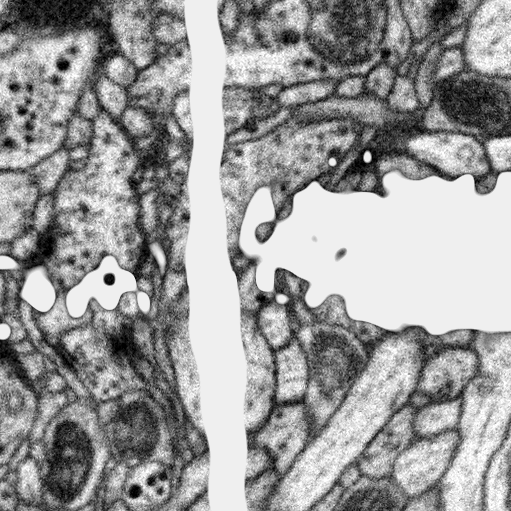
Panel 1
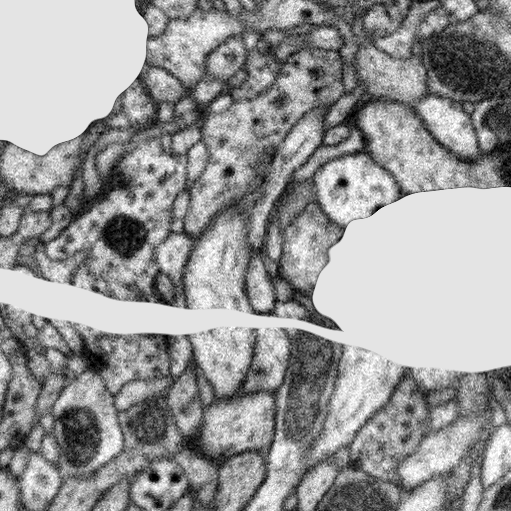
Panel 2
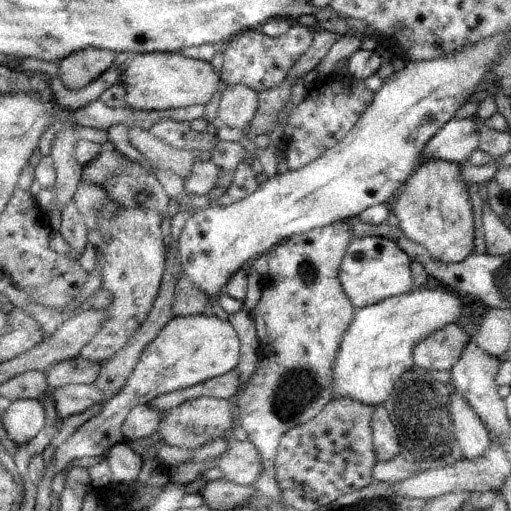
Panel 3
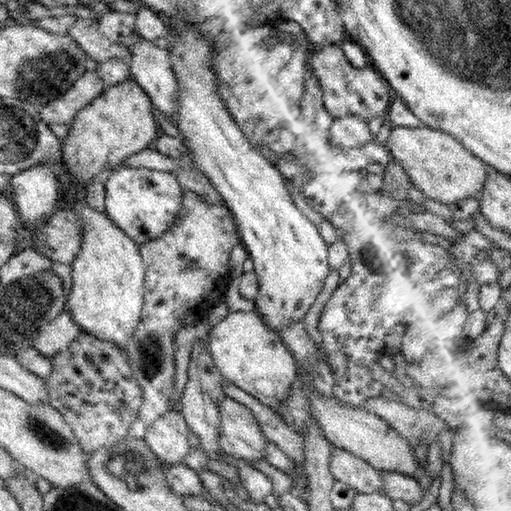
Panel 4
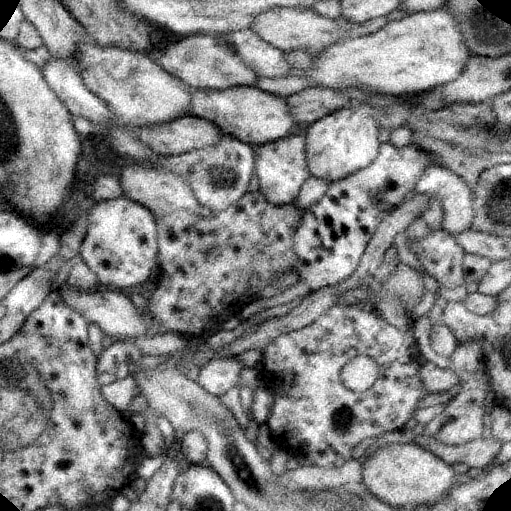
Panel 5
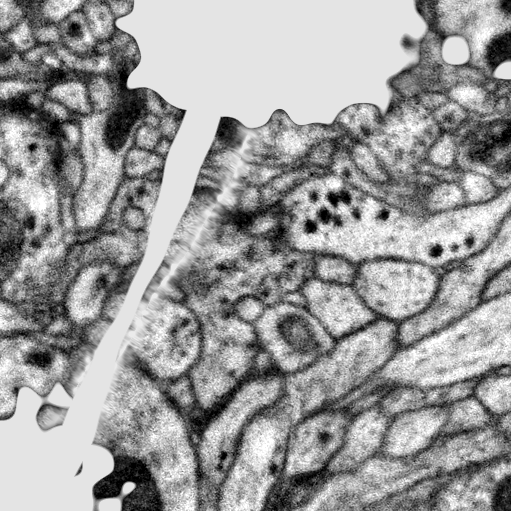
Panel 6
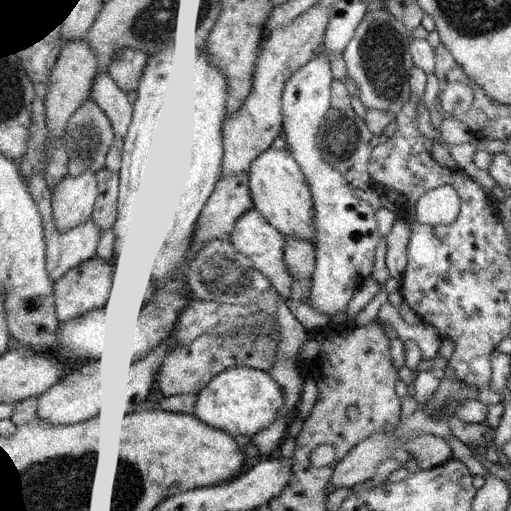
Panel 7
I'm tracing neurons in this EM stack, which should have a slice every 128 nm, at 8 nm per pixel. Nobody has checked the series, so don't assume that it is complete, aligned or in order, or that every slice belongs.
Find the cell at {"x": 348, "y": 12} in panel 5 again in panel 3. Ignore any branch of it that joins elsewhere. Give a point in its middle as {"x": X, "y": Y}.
{"x": 240, "y": 464}

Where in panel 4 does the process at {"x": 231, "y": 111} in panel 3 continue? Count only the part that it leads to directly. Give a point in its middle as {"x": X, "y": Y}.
{"x": 352, "y": 132}

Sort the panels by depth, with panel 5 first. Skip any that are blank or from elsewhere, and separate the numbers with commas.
5, 6, 7, 1, 2, 4, 3

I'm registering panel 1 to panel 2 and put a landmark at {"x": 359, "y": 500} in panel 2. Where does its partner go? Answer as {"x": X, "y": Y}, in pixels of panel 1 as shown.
{"x": 373, "y": 503}

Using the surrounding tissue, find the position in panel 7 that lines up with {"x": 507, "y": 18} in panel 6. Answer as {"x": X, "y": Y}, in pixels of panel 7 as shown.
{"x": 498, "y": 14}

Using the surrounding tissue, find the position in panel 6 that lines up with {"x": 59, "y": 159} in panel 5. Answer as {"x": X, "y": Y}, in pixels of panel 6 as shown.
{"x": 163, "y": 437}

